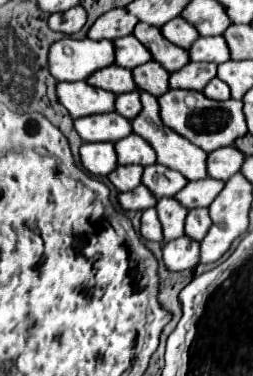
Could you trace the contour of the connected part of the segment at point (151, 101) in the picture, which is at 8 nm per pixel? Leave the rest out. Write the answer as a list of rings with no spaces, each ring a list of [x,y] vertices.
[[[143,91],[141,93],[141,101],[143,101],[143,111],[139,113],[139,117],[135,117],[135,121],[131,121],[133,125],[133,131],[141,137],[145,137],[147,141],[151,141],[151,145],[155,145],[155,151],[157,151],[157,163],[169,167],[169,169],[175,169],[179,173],[183,173],[189,181],[197,181],[197,179],[205,179],[207,177],[207,153],[193,145],[189,139],[185,139],[183,135],[175,133],[173,129],[169,129],[163,121],[161,121],[161,115],[159,115],[159,101],[155,95]]]

